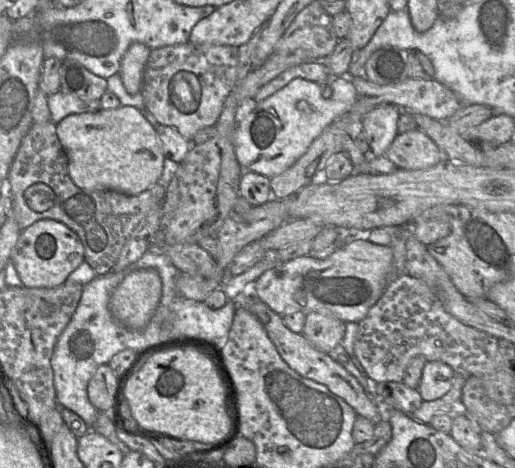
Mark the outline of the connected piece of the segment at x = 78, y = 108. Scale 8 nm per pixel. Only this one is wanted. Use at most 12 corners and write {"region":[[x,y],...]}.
{"region":[[62,91],[47,96],[54,124],[68,115],[102,109],[99,100],[82,101]]}

